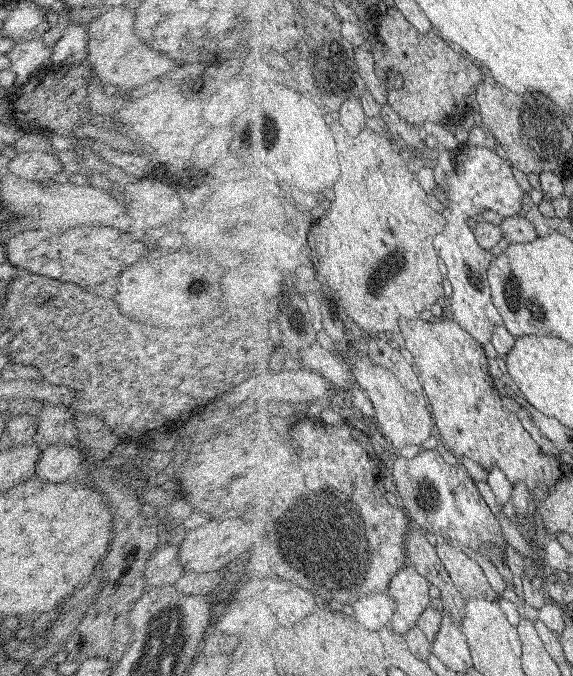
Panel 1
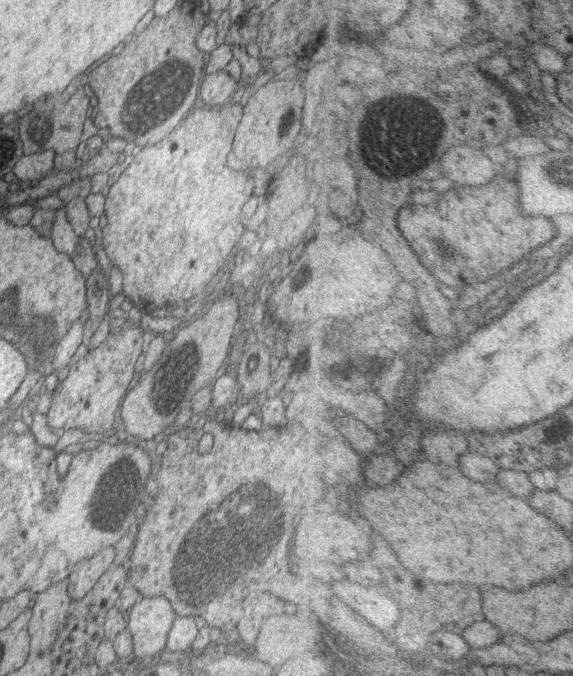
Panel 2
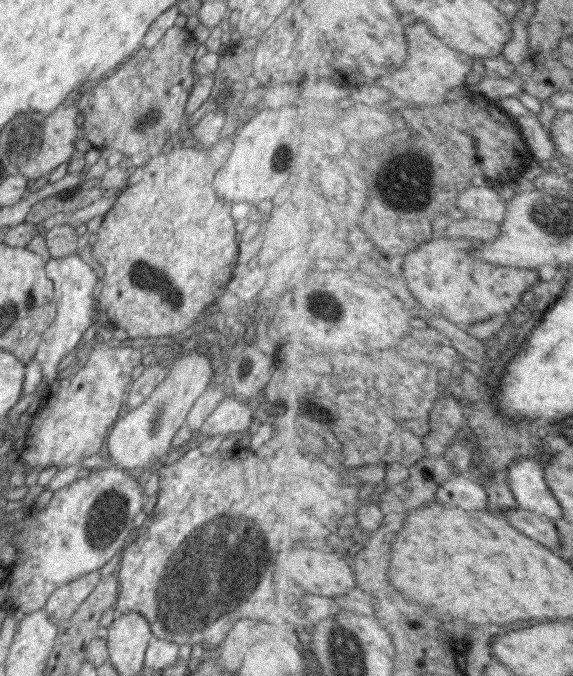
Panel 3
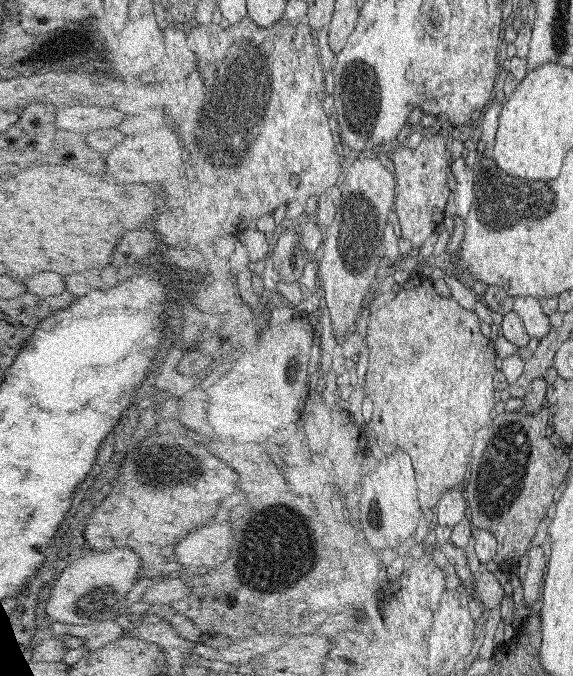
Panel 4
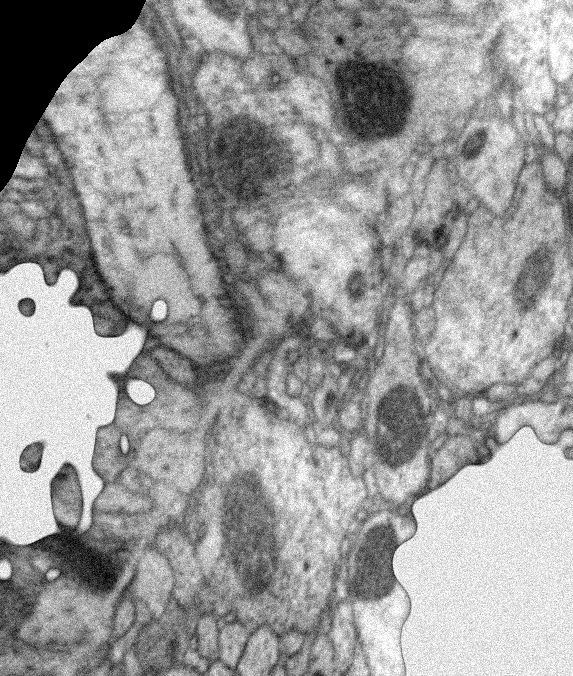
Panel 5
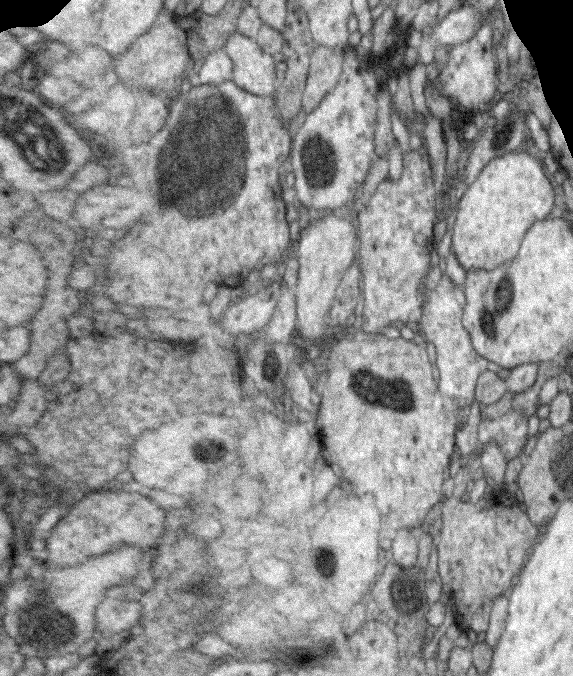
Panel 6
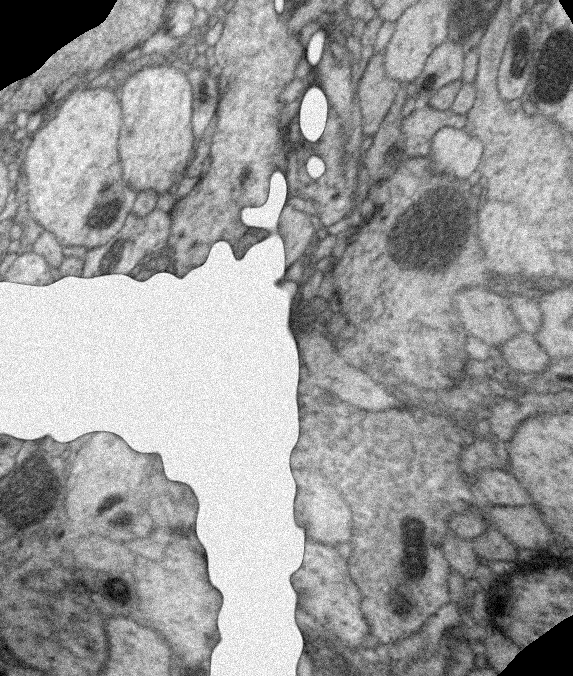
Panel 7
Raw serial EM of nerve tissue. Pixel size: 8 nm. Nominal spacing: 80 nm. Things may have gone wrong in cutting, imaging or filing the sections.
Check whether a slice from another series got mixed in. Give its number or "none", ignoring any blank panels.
none

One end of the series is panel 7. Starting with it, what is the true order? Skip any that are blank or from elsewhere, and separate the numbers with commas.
7, 1, 6, 3, 2, 4, 5

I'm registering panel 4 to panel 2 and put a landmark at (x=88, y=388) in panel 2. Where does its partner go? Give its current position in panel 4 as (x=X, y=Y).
(x=425, y=184)

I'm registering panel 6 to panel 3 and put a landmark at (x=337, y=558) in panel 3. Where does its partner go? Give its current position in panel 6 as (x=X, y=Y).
(x=102, y=227)

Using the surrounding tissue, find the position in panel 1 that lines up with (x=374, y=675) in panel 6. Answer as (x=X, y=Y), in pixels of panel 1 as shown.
(x=273, y=8)

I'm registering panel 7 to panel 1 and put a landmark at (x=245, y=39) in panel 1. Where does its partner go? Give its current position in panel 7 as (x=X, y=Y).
(x=44, y=570)

